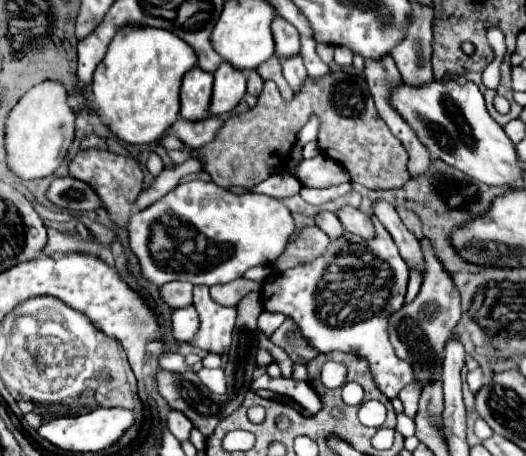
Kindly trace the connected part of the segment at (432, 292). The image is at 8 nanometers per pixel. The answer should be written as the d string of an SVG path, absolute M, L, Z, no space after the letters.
M420 239L420 247L426 265L422 289L414 301L404 303L404 307L400 307L400 311L396 311L392 319L388 319L388 333L396 349L396 355L412 363L416 379L422 385L426 385L428 381L434 379L434 375L438 375L444 359L442 355L444 343L448 341L452 329L460 319L460 293L452 283L452 275L448 275L448 271L444 271L444 265L440 265L440 259L436 259L436 253L432 251L432 243L428 243L428 239Z

